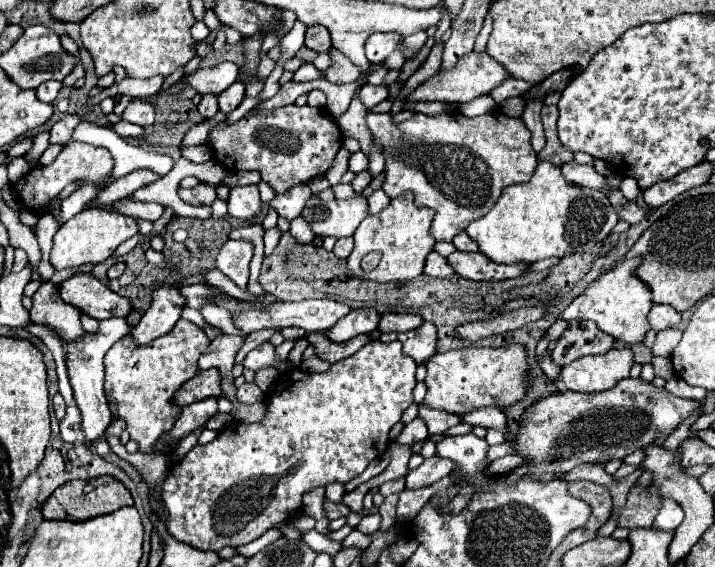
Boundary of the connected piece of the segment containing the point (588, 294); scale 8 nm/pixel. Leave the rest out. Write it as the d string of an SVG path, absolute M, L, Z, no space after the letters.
M637 258L615 262L609 270L605 270L583 294L579 294L559 314L559 320L571 320L571 318L593 320L599 326L599 330L613 336L617 342L641 344L645 340L645 334L651 330L647 314L649 314L653 302L651 302L649 286L643 284L641 280L637 280L637 276L633 274L633 270L637 268L639 262L641 260L637 260Z

